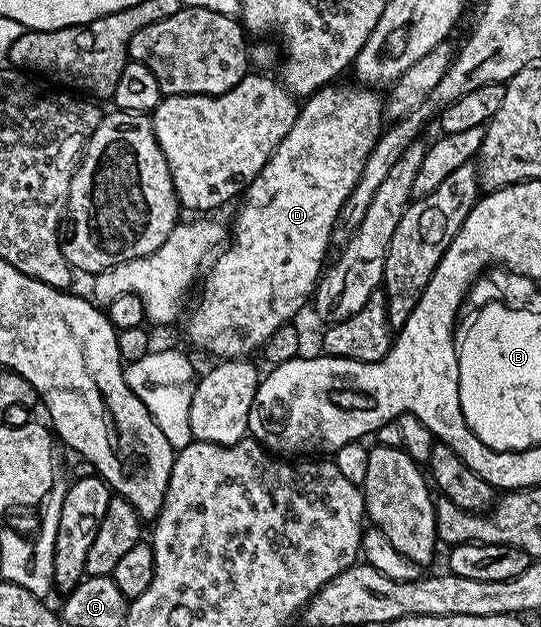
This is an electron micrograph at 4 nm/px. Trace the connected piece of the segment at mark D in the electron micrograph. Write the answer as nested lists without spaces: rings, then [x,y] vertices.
[[[354,83],[355,85],[339,84],[325,85],[302,102],[293,127],[289,127],[289,135],[285,135],[285,139],[281,139],[281,143],[275,149],[274,155],[268,159],[265,167],[254,177],[251,184],[247,186],[242,194],[241,200],[238,202],[238,205],[240,205],[239,214],[235,217],[235,229],[233,225],[229,233],[229,244],[222,250],[224,253],[215,262],[213,262],[214,260],[210,262],[210,265],[212,264],[211,270],[209,270],[209,265],[209,268],[206,270],[206,273],[208,272],[207,278],[205,278],[206,273],[202,278],[201,289],[203,285],[203,294],[200,295],[199,302],[192,309],[190,306],[189,312],[185,317],[185,322],[187,321],[187,337],[197,348],[204,349],[207,353],[212,353],[215,359],[247,359],[252,356],[251,352],[254,349],[255,352],[262,350],[270,336],[278,328],[295,319],[293,317],[298,315],[299,308],[306,301],[308,304],[309,298],[315,292],[315,286],[319,284],[319,278],[325,268],[325,262],[328,260],[327,249],[330,250],[332,248],[331,232],[337,223],[337,215],[341,211],[341,207],[345,207],[345,199],[349,199],[353,187],[357,187],[357,179],[361,179],[361,171],[365,171],[365,159],[369,159],[373,147],[379,142],[380,133],[385,129],[385,101],[382,96],[379,98],[375,94],[378,92],[374,88],[362,83]]]

